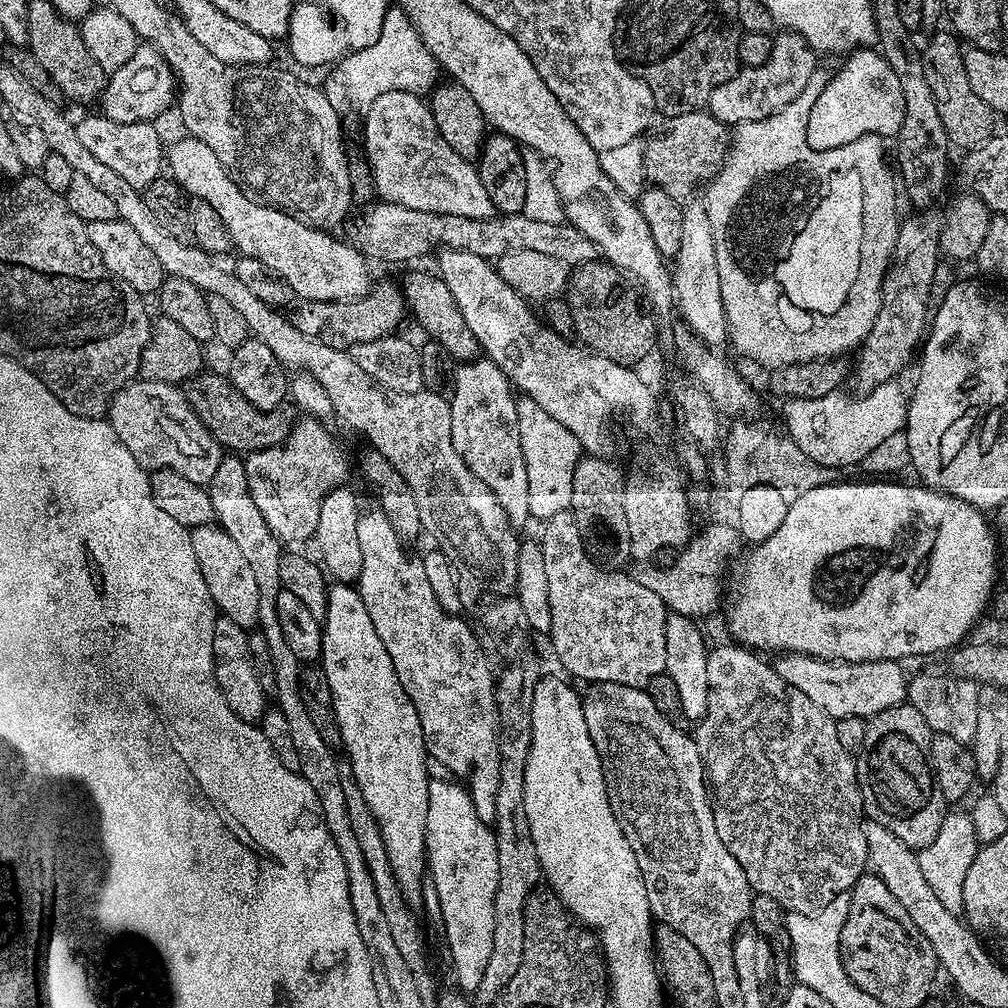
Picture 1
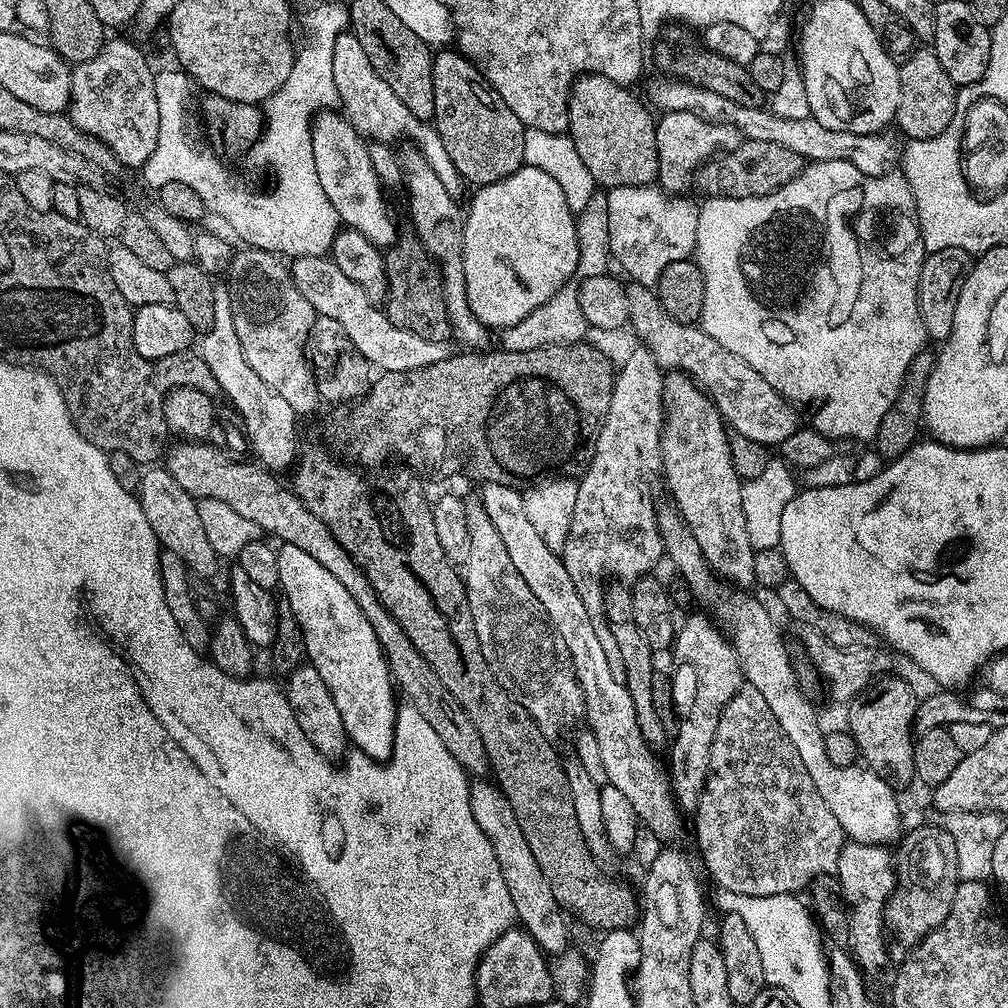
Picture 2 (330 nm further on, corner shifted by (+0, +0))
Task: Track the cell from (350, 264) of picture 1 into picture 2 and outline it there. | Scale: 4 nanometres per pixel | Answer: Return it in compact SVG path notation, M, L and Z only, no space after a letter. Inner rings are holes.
M327 255L298 256L291 261L290 271L296 289L307 298L319 315L334 318L342 326L347 343L365 359L373 369L381 373L390 371L412 371L450 355L449 345L445 342L426 342L410 330L402 330L390 322L390 318L377 305L366 298L366 294Z

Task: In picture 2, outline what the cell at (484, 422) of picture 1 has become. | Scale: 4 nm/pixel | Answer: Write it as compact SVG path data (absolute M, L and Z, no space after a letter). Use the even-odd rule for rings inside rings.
M408 146L403 153L399 153L400 169L404 172L404 188L408 192L408 208L412 211L412 224L415 235L424 249L436 259L440 266L442 282L444 283L444 297L446 310L450 318L452 336L468 344L469 349L484 350L489 347L489 329L470 310L470 302L466 302L466 274L464 273L464 217L463 207L459 208L457 197L450 195L446 186L438 179L438 174L430 170L424 155Z

